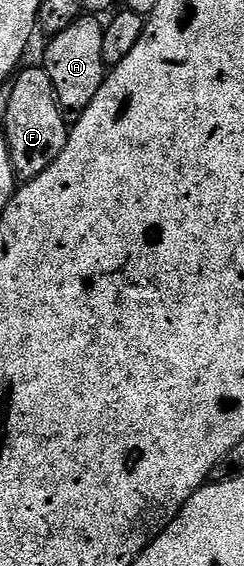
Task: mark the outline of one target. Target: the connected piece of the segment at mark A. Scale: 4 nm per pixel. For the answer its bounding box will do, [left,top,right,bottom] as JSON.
[41,17,105,113]

